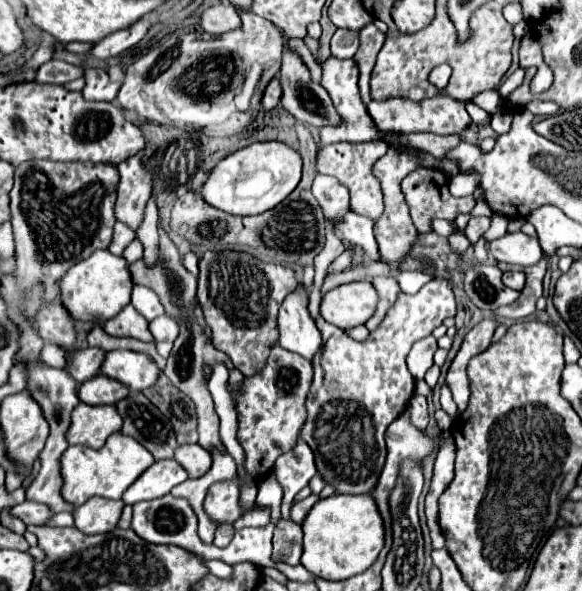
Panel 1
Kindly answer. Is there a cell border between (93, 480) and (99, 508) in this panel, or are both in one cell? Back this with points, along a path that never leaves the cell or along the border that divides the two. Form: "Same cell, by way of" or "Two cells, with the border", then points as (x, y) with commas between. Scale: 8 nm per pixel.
Two cells, with the border (75, 507), (83, 506), (86, 502), (89, 502), (90, 498), (95, 497), (107, 498), (111, 501), (121, 501)

